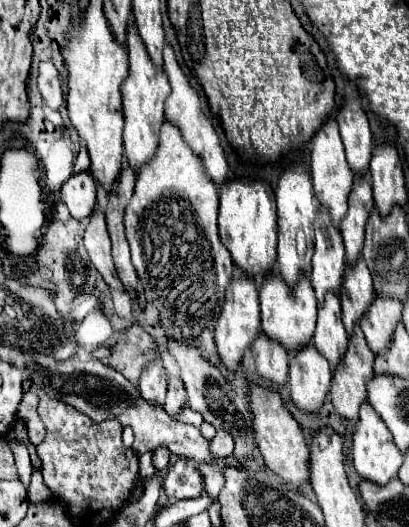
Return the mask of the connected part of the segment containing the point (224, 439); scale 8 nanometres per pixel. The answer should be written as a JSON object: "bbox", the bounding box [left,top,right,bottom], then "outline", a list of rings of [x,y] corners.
{"bbox":[210,431,234,457],"outline":[[[218,431],[216,437],[210,441],[210,453],[214,453],[214,457],[230,457],[232,449],[234,449],[234,439],[226,431]]]}

